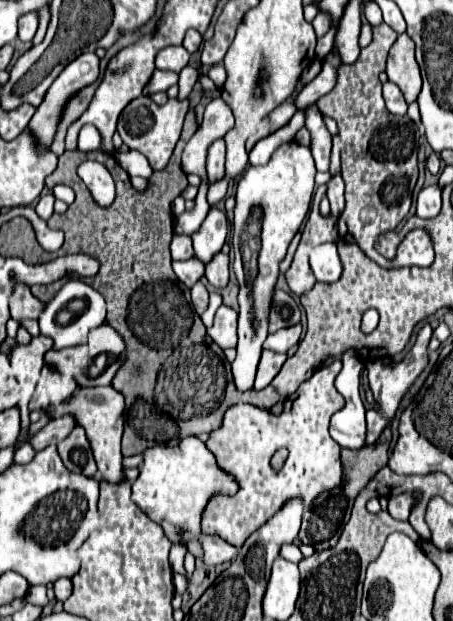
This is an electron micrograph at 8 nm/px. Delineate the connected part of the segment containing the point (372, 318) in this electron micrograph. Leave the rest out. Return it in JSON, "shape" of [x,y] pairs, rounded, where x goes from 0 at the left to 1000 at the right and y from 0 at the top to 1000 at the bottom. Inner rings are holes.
{"shape":[[[810,499],[810,502],[801,506],[801,515],[797,515],[797,531],[801,531],[801,535],[819,535],[819,531],[832,525],[832,519],[837,519],[832,499]]]}

